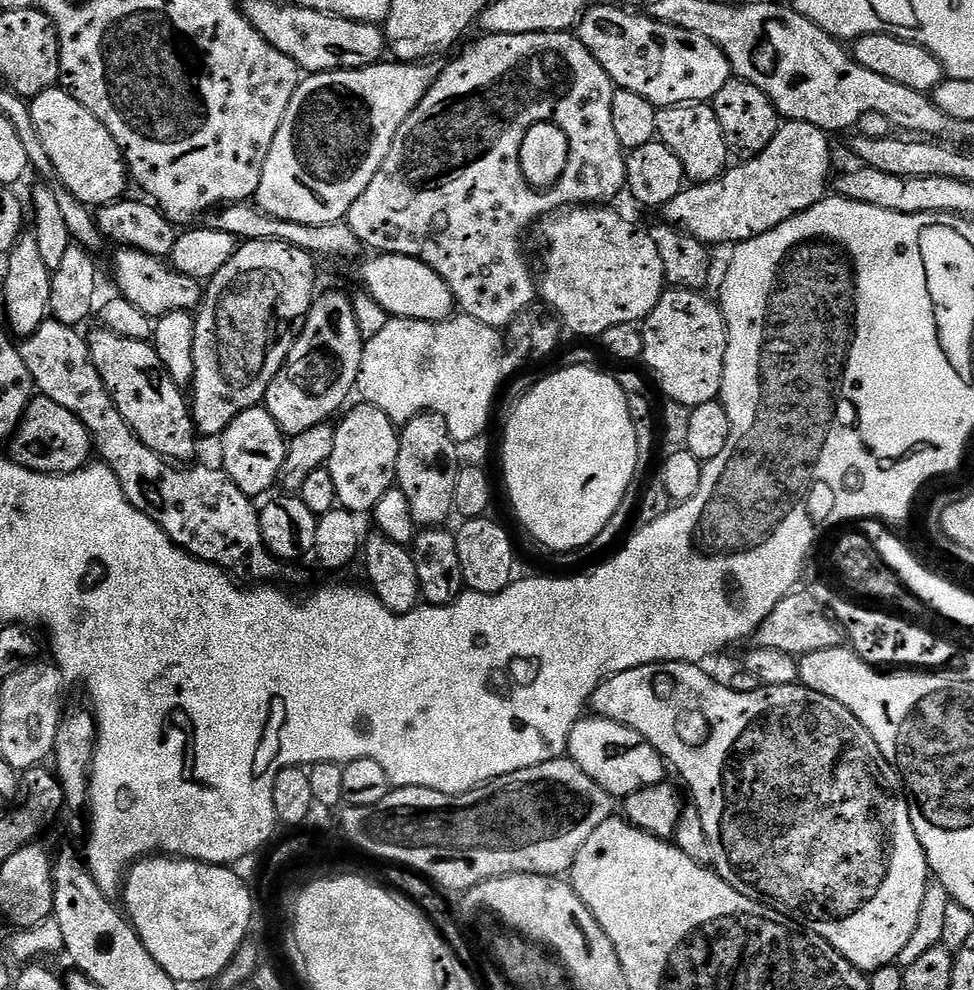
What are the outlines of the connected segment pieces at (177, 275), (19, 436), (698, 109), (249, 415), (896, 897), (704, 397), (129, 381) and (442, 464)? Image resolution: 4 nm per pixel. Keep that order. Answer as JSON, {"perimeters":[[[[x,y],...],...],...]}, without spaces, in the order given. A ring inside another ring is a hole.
{"perimeters":[[[[120,246],[115,250],[117,252],[112,260],[112,276],[116,279],[117,290],[120,291],[117,293],[126,302],[138,306],[142,314],[159,318],[171,312],[192,312],[199,309],[200,301],[204,298],[201,281],[176,271],[163,259],[140,249]]],[[[39,394],[33,395],[29,402],[26,414],[11,438],[10,447],[11,459],[17,464],[47,476],[68,476],[80,468],[87,468],[94,456],[92,436],[84,423],[70,414],[66,406],[58,406],[58,402]]],[[[711,103],[699,104],[675,104],[672,108],[661,108],[657,111],[658,126],[656,135],[665,144],[674,150],[678,156],[678,162],[682,164],[682,170],[689,181],[705,184],[711,180],[717,180],[729,167],[730,157],[726,150],[726,138],[722,138],[722,126],[718,122],[718,114],[714,114]]],[[[257,406],[246,410],[242,414],[238,414],[238,418],[234,418],[234,422],[230,422],[230,426],[222,434],[222,441],[223,440],[224,464],[222,463],[222,468],[238,486],[238,490],[242,490],[247,496],[253,498],[260,498],[268,494],[263,494],[263,492],[270,491],[272,484],[274,488],[274,485],[279,481],[282,462],[288,453],[286,437],[284,433],[281,432],[280,427],[274,422],[272,415],[268,413],[268,409],[263,406]]],[[[669,660],[663,664],[643,664],[625,672],[613,672],[601,680],[594,690],[590,701],[591,711],[596,711],[593,713],[597,717],[630,726],[630,730],[638,730],[638,734],[642,734],[650,746],[658,749],[671,767],[672,764],[676,767],[677,774],[692,791],[691,803],[702,814],[702,826],[706,826],[706,838],[710,838],[711,867],[727,884],[734,886],[738,894],[826,938],[826,942],[830,942],[838,954],[845,956],[865,974],[877,972],[888,964],[896,964],[906,942],[910,942],[910,934],[914,934],[914,926],[918,926],[922,900],[926,898],[930,883],[928,859],[912,825],[913,809],[900,773],[885,758],[882,750],[878,750],[878,742],[874,742],[870,730],[866,730],[866,726],[862,726],[862,722],[858,722],[858,718],[854,718],[854,714],[846,710],[842,702],[834,702],[834,698],[818,694],[818,690],[806,688],[799,682],[790,686],[762,686],[754,690],[754,694],[738,694],[727,683],[720,681],[719,684],[714,677],[707,676],[702,669],[682,660]]],[[[669,287],[642,324],[643,363],[648,363],[667,399],[691,409],[717,399],[724,377],[728,328],[719,303],[706,297],[704,292]]],[[[97,327],[97,332],[87,333],[86,339],[90,358],[116,404],[118,414],[154,454],[172,462],[192,462],[196,456],[198,433],[192,420],[192,409],[185,393],[170,378],[162,358],[158,358],[155,347],[147,340],[122,338]]],[[[423,412],[403,425],[399,433],[395,487],[400,488],[406,502],[410,502],[410,514],[421,529],[443,525],[443,520],[454,512],[454,482],[462,464],[456,453],[458,445],[446,426],[446,418]]]]}

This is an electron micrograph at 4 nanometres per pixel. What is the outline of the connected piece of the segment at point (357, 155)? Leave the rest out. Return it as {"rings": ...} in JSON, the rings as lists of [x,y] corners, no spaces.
{"rings":[[[381,62],[370,64],[366,68],[353,68],[343,72],[318,72],[303,77],[294,90],[294,98],[290,98],[290,106],[286,106],[286,114],[282,118],[282,126],[278,126],[278,134],[274,134],[274,142],[270,146],[270,154],[266,154],[266,162],[262,166],[262,182],[258,186],[254,197],[258,207],[279,220],[286,222],[298,222],[299,224],[329,224],[330,222],[341,222],[347,217],[350,206],[358,202],[362,190],[370,186],[374,174],[382,166],[386,154],[390,154],[390,146],[394,142],[394,134],[398,134],[398,126],[406,122],[406,118],[422,102],[422,98],[430,90],[430,86],[436,81],[437,69],[431,63],[421,62],[419,64],[402,64],[399,62]]]}

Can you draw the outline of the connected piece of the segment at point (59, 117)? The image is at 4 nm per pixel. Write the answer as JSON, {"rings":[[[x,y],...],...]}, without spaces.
{"rings":[[[57,86],[31,97],[30,107],[34,127],[46,146],[46,153],[50,154],[58,178],[77,198],[89,206],[101,206],[113,204],[125,195],[124,187],[130,184],[130,173],[124,154],[110,130],[106,130],[82,102]]]}

